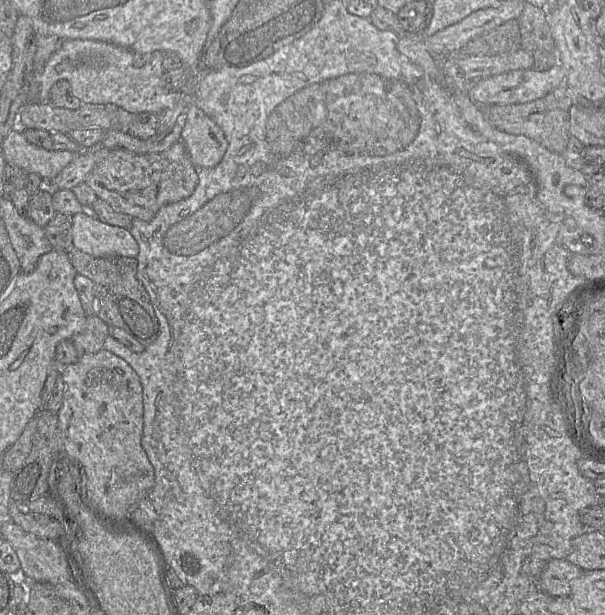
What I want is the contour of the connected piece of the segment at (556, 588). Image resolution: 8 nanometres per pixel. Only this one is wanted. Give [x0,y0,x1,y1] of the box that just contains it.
[539,559,583,597]

